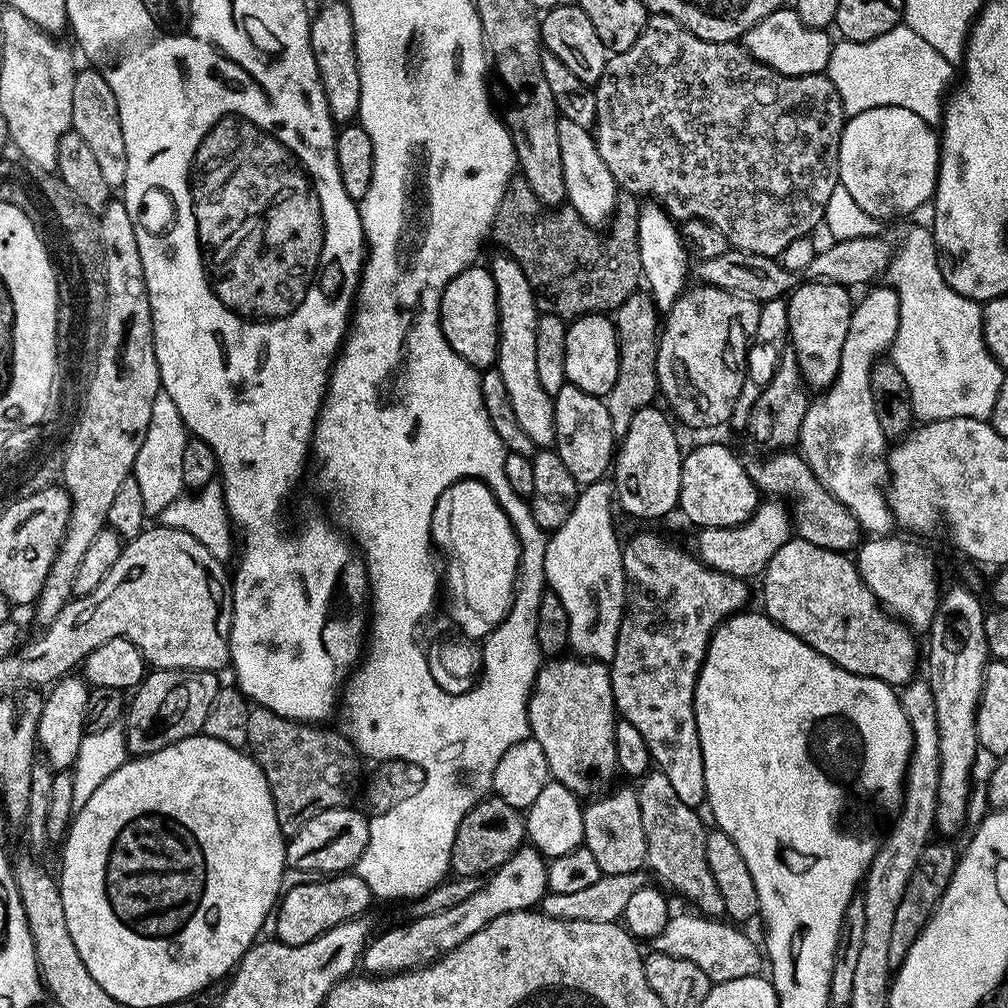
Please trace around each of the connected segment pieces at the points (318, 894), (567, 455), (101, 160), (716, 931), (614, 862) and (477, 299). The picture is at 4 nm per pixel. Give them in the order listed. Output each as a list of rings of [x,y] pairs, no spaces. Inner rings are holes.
[[[332,874],[313,880],[316,880],[313,884],[296,884],[289,892],[287,889],[278,901],[274,912],[274,936],[284,944],[302,946],[302,942],[310,942],[342,922],[363,917],[364,911],[374,904],[370,886],[358,875]]]
[[[564,384],[554,397],[554,426],[554,451],[560,455],[562,462],[566,462],[566,470],[570,470],[577,485],[593,484],[609,475],[614,464],[618,437],[612,431],[610,410],[601,397],[586,394],[586,390],[578,390],[578,386],[573,384]]]
[[[88,66],[77,71],[74,82],[74,106],[72,107],[71,131],[87,143],[87,148],[95,155],[103,180],[112,190],[123,189],[126,182],[126,138],[122,138],[122,122],[118,118],[118,102],[114,90],[110,90],[106,78],[95,68]]]
[[[699,914],[691,915],[673,915],[669,918],[666,922],[666,930],[662,930],[660,936],[651,940],[651,947],[674,958],[686,958],[686,962],[694,962],[694,966],[698,966],[698,970],[702,970],[702,974],[706,974],[706,978],[710,978],[713,984],[734,982],[734,978],[754,976],[761,971],[761,949],[758,944],[756,949],[755,942],[746,933],[739,932],[736,929],[739,927],[735,923]]]
[[[616,788],[609,796],[593,799],[584,811],[583,847],[594,854],[598,870],[605,876],[639,872],[647,865],[646,830],[642,830],[642,810],[638,810],[636,788]]]
[[[470,266],[444,287],[440,299],[440,329],[448,345],[473,368],[488,370],[495,365],[500,323],[494,278],[487,267]]]

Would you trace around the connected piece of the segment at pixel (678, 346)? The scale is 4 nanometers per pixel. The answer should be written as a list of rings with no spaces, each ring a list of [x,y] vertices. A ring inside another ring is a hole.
[[[695,287],[679,296],[663,317],[658,346],[659,395],[669,409],[674,407],[676,382],[676,388],[680,388],[678,398],[682,398],[682,388],[686,388],[692,406],[684,404],[678,410],[670,410],[671,415],[688,428],[716,428],[727,425],[734,402],[738,402],[760,304],[721,288]],[[696,410],[708,412],[696,414]]]

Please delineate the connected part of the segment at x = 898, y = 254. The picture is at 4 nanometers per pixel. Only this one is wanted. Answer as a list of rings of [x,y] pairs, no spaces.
[[[931,227],[912,228],[908,232],[908,237],[904,240],[901,248],[895,249],[892,262],[886,273],[887,283],[898,294],[898,302],[900,303],[900,321],[898,322],[898,334],[894,338],[890,349],[890,359],[898,366],[898,370],[902,370],[902,378],[906,378],[906,386],[910,390],[910,398],[912,399],[912,414],[917,421],[927,422],[929,420],[945,420],[946,418],[978,418],[979,420],[988,420],[994,410],[994,402],[998,402],[998,390],[1002,390],[1002,382],[1006,378],[1005,369],[990,354],[990,350],[984,341],[982,334],[982,308],[975,300],[966,298],[963,293],[955,292],[953,288],[946,282],[946,278],[942,278],[942,270],[940,269],[940,254],[938,246],[932,237]]]

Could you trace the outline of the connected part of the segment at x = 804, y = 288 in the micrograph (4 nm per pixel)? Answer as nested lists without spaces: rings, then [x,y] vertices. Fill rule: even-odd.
[[[809,280],[797,283],[787,297],[790,348],[796,354],[800,372],[809,389],[829,388],[838,374],[842,358],[842,342],[846,342],[854,307],[854,296],[853,300],[852,296],[853,293],[849,289],[837,284]]]

